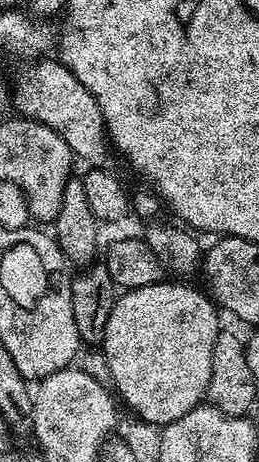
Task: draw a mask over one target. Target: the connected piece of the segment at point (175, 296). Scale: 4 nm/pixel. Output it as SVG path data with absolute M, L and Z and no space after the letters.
M169 281L152 282L124 291L114 302L111 316L107 316L103 343L107 368L111 368L112 389L119 398L121 393L122 403L125 401L143 421L150 422L156 428L164 428L169 422L179 420L179 416L202 405L209 392L211 356L215 352L215 340L219 333L219 310L210 295L205 292L200 294L193 286L184 286L184 281Z

